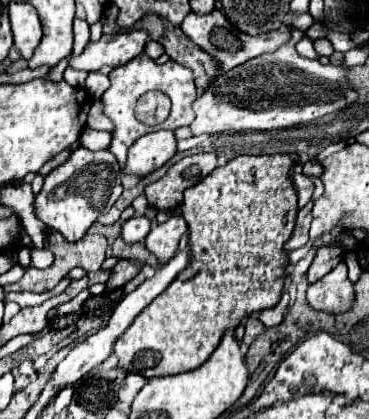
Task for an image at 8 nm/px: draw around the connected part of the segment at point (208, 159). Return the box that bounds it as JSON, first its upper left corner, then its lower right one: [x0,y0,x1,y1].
[144,152,216,210]

